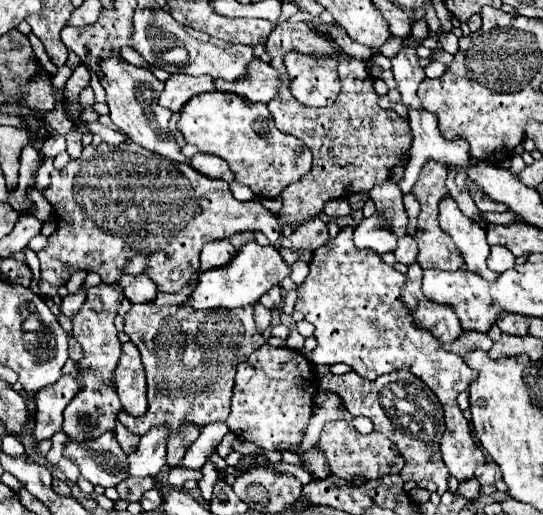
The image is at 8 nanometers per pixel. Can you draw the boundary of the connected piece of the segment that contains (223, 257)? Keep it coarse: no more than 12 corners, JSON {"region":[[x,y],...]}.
{"region":[[228,240],[208,242],[200,256],[202,270],[226,266],[236,248]]}

